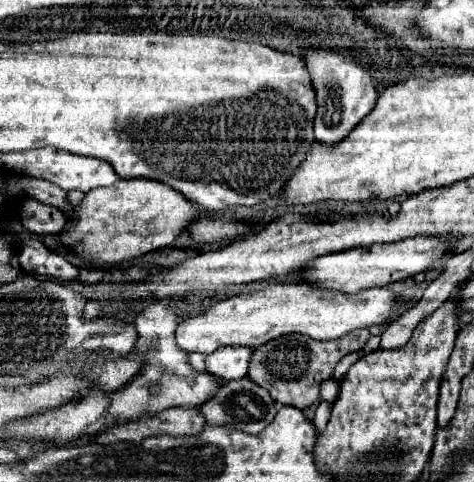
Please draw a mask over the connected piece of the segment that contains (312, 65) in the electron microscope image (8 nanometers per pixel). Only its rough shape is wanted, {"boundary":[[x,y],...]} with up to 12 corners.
{"boundary":[[304,48],[314,136],[336,144],[378,98],[358,62]]}

